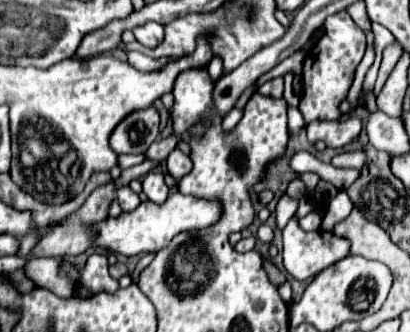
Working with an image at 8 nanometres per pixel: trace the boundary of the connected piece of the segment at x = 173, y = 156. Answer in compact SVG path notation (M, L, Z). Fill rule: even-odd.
M176 147L176 149L168 155L168 159L166 159L166 167L168 167L168 173L170 173L172 177L180 179L180 177L184 177L186 173L190 173L192 161L190 161L188 155L184 155L184 153Z

